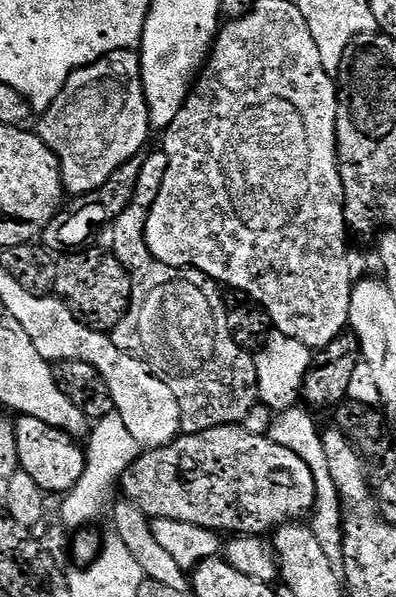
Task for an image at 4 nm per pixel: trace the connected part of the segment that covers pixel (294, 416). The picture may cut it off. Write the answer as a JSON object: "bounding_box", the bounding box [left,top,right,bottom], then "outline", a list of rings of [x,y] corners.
{"bounding_box":[268,405,343,560],"outline":[[[300,405],[281,410],[275,417],[274,423],[268,430],[268,436],[279,446],[287,447],[294,451],[308,467],[315,481],[316,505],[310,519],[310,528],[315,538],[322,544],[322,549],[328,558],[337,560],[343,556],[343,501],[340,492],[334,485],[334,479],[330,475],[330,463],[327,462],[326,449],[320,426],[314,421],[314,416],[307,408],[302,409]]]}

